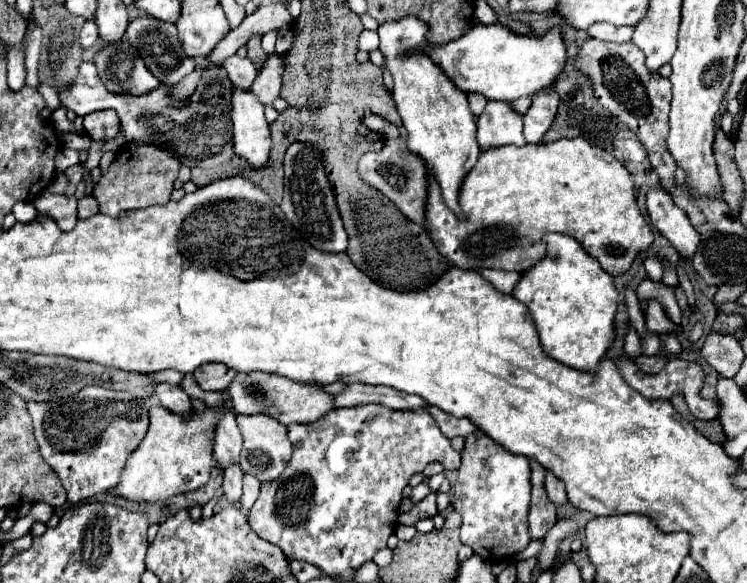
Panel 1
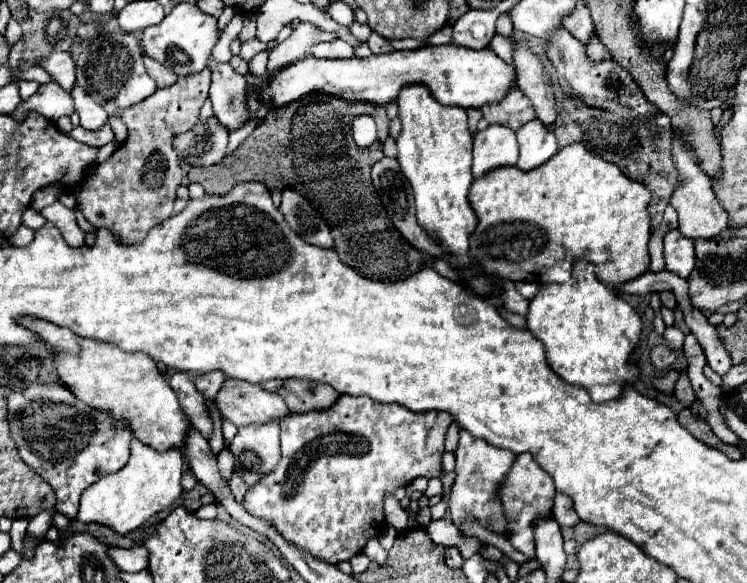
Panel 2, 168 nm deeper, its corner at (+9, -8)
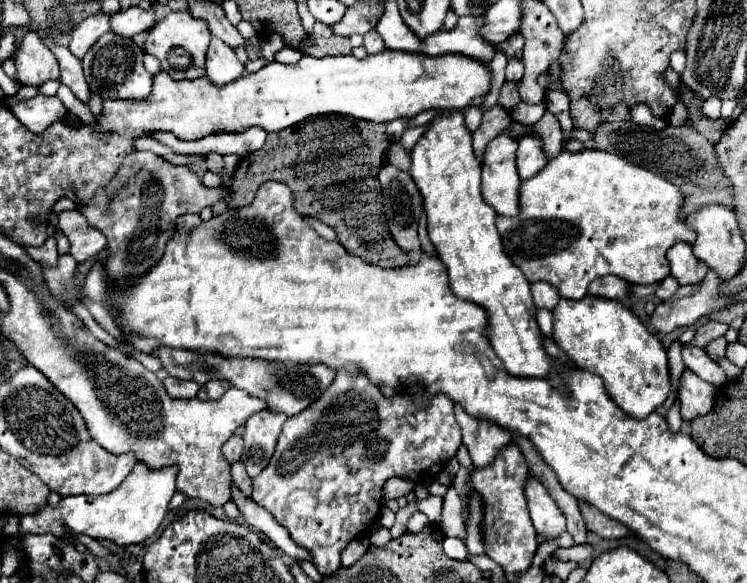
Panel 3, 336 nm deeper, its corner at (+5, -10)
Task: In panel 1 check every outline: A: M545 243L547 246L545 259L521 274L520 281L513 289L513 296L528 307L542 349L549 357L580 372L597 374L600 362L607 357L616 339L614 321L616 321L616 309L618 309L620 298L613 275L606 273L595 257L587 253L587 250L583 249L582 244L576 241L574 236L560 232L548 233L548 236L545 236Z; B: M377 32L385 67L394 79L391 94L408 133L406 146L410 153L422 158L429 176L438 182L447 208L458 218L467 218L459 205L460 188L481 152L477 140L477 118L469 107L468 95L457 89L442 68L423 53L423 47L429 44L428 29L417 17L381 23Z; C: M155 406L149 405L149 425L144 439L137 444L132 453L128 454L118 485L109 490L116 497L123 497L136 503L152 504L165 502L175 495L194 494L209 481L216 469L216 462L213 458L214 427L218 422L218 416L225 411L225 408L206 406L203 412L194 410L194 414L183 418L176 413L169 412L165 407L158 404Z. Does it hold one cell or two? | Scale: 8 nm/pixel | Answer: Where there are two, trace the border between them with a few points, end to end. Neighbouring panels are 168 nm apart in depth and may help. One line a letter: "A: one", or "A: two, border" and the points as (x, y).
A: one
B: one
C: one

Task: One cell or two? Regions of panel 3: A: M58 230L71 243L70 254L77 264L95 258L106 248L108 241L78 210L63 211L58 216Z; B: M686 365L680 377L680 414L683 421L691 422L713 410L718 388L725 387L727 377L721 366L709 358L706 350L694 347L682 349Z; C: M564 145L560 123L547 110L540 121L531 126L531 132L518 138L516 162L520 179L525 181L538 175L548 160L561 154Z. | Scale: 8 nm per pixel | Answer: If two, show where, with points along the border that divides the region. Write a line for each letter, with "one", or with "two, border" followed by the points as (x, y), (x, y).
A: one
B: two, border (686, 368), (689, 368), (704, 380), (711, 382), (717, 388)
C: two, border (528, 134), (535, 136), (540, 141), (540, 146), (547, 160)

